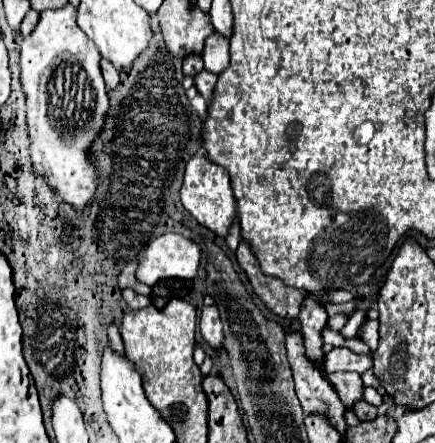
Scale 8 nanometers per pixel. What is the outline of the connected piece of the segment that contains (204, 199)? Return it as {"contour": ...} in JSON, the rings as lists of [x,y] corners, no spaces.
{"contour":[[[201,153],[193,155],[185,167],[181,203],[201,225],[205,225],[207,229],[225,237],[231,221],[235,219],[235,209],[237,209],[235,197],[231,191],[231,183],[229,183],[229,173],[221,165],[209,161],[207,155],[201,155]]]}

